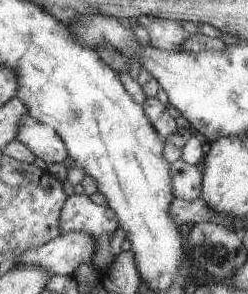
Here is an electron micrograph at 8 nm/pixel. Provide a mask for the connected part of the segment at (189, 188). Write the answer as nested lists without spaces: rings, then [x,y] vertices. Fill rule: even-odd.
[[[182,159],[171,164],[173,191],[176,197],[194,202],[203,195],[203,172],[195,165],[189,165]]]

